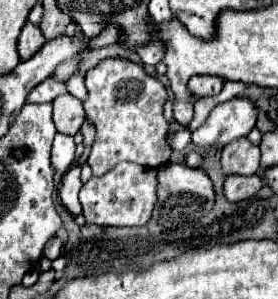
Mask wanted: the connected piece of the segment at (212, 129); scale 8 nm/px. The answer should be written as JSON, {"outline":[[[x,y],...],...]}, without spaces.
{"outline":[[[235,97],[217,105],[205,123],[193,131],[193,143],[197,147],[205,145],[225,145],[231,139],[247,137],[257,123],[257,103],[249,97]]]}

